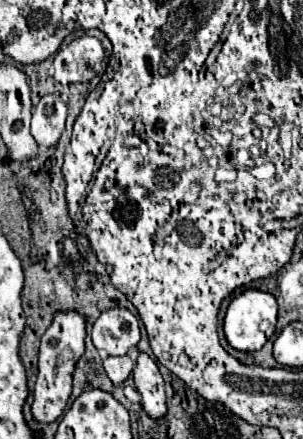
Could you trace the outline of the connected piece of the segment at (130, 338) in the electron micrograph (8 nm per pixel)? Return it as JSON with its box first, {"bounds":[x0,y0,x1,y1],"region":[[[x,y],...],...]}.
{"bounds":[92,308,140,356],"region":[[[128,308],[104,310],[92,326],[92,342],[110,356],[124,356],[140,342],[140,326]]]}

